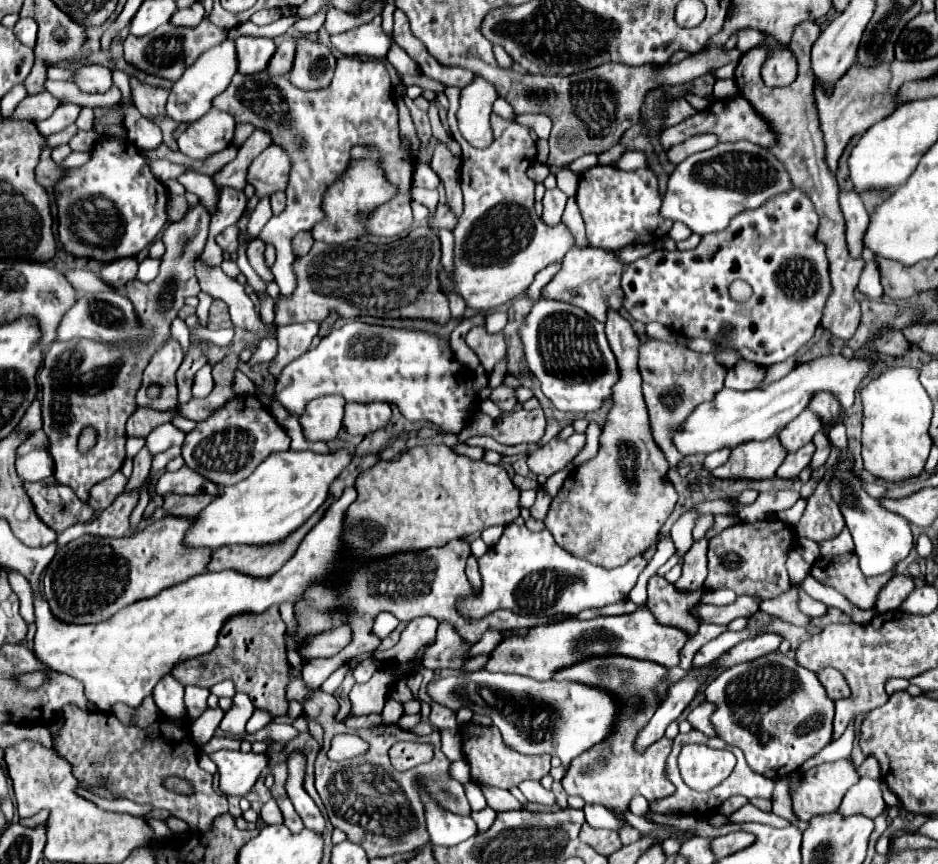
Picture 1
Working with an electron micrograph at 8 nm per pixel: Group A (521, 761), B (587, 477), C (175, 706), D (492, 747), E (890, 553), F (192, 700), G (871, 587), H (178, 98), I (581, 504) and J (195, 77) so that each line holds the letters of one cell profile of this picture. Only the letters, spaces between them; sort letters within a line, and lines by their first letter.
A D
B I
C
E
F
G
H J

